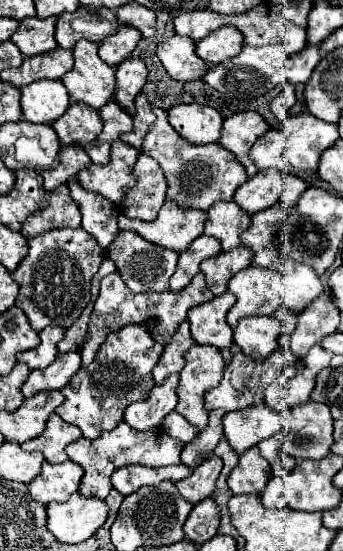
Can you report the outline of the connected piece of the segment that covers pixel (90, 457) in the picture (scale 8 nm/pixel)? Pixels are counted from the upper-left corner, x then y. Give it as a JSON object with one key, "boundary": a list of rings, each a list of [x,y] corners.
{"boundary":[[[119,423],[113,431],[103,431],[99,439],[79,439],[77,443],[71,443],[67,447],[67,455],[73,463],[81,465],[85,475],[79,485],[79,493],[83,497],[95,497],[105,499],[111,491],[111,473],[119,467],[127,465],[145,465],[145,467],[167,467],[167,465],[179,465],[179,453],[183,449],[183,443],[165,435],[161,429],[151,431],[137,431],[131,429],[127,423]]]}

